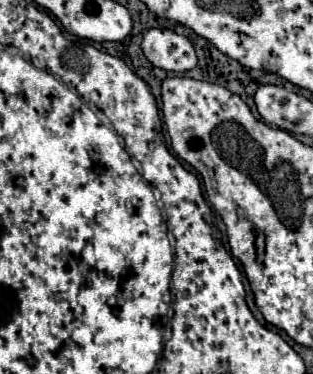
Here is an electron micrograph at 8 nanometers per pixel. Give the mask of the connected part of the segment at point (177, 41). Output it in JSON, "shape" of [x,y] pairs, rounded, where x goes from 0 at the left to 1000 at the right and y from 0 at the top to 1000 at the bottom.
{"shape":[[[482,75],[463,86],[457,112],[450,112],[463,155],[521,187],[546,193],[597,193],[629,176],[629,144],[617,118],[534,75]]]}

